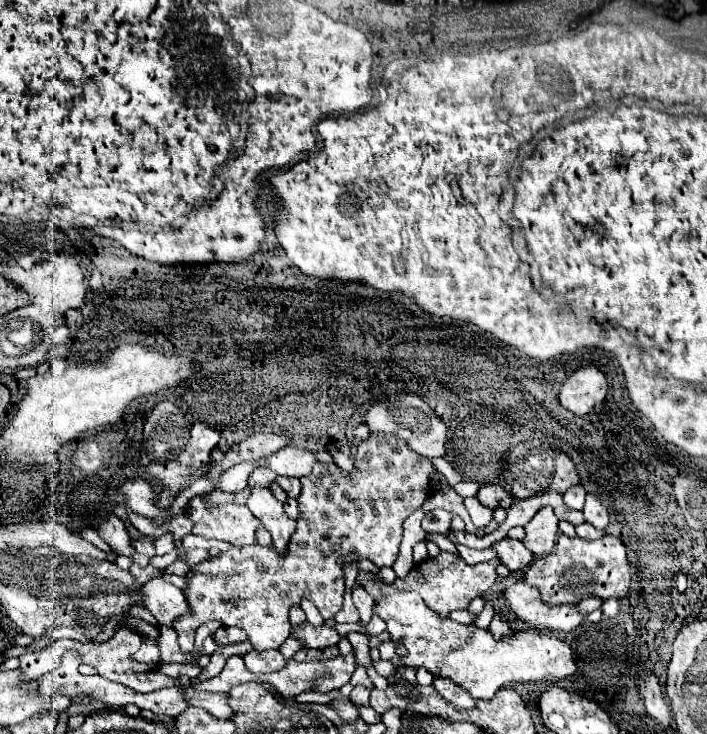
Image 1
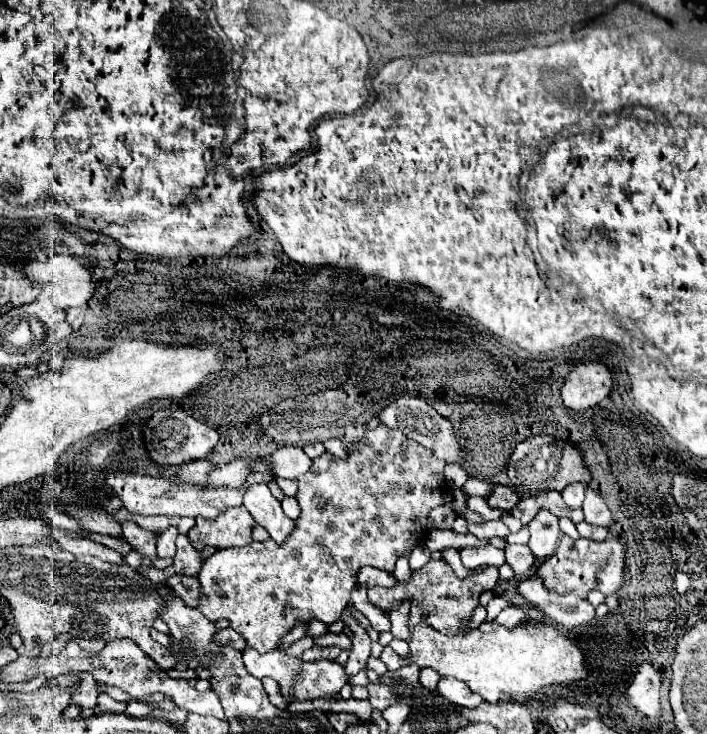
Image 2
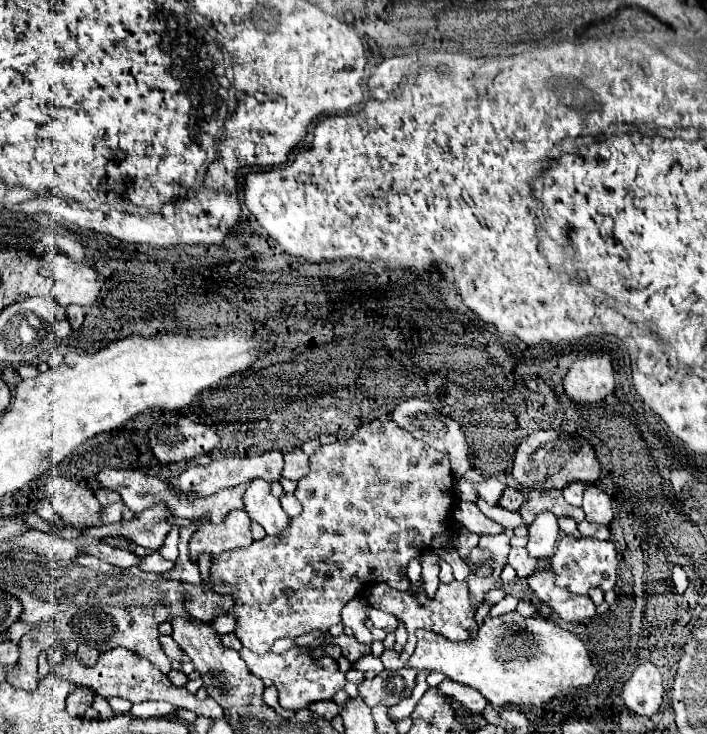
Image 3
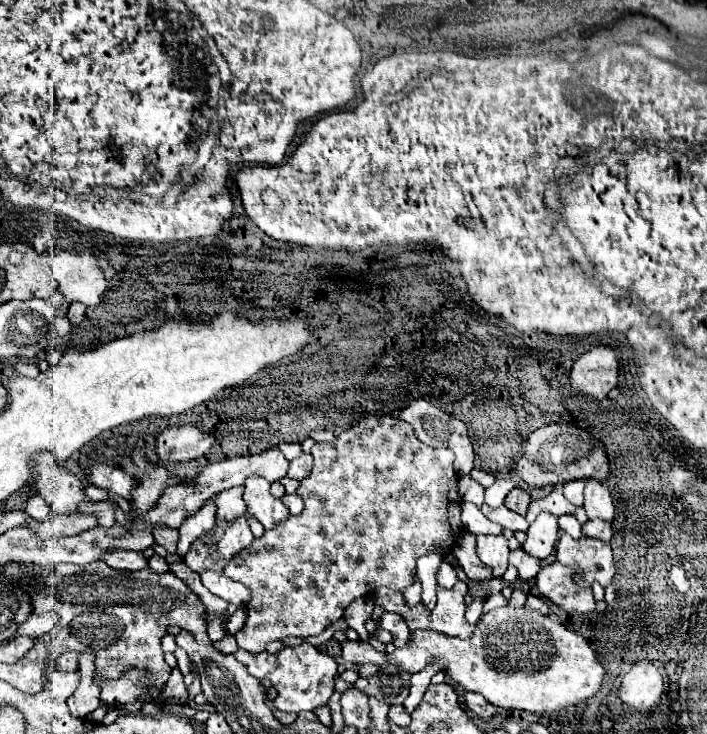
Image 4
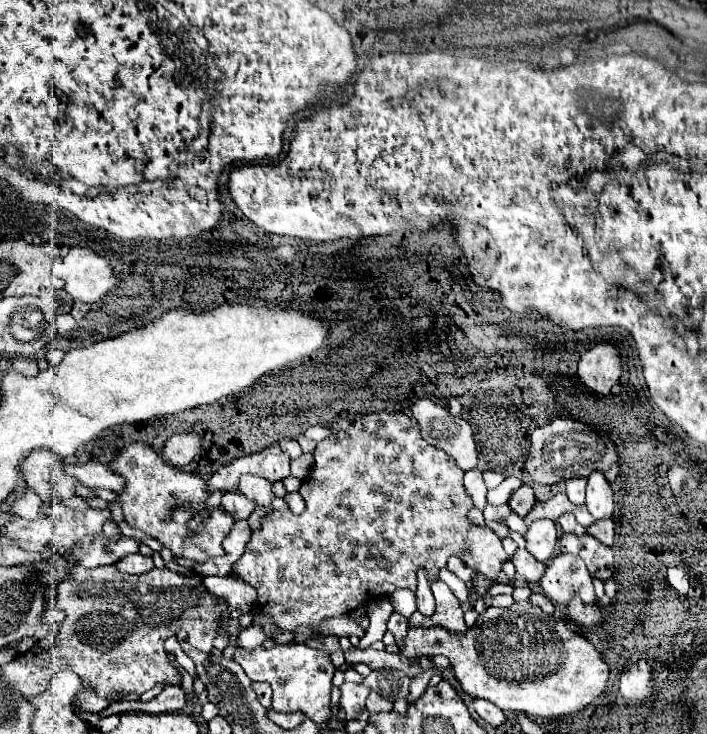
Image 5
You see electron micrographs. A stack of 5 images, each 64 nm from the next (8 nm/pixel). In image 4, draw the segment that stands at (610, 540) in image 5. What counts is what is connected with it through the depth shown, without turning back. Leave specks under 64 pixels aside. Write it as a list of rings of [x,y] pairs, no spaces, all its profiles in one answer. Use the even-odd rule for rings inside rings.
[[[590,520],[590,522],[582,524],[582,534],[590,536],[590,538],[604,540],[604,542],[610,542],[610,538],[612,538],[612,524],[610,522],[602,522],[602,520]]]

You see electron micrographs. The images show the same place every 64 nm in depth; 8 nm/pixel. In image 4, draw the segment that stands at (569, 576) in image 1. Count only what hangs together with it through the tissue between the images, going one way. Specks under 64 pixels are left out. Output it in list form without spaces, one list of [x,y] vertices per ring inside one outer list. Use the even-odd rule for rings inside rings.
[[[564,534],[556,548],[556,560],[574,568],[572,580],[578,588],[590,588],[594,582],[606,588],[616,572],[610,542],[600,542],[596,538],[582,536],[574,540]]]

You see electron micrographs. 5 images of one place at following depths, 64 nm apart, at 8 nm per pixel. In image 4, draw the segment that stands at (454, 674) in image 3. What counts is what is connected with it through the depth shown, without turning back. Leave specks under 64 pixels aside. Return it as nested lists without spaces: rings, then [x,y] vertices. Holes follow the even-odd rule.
[[[508,606],[496,608],[486,616],[482,616],[476,622],[476,632],[470,640],[456,640],[452,636],[444,636],[432,630],[418,630],[414,644],[388,654],[388,662],[412,674],[420,672],[428,664],[444,666],[444,674],[452,682],[456,682],[466,690],[484,694],[484,698],[490,704],[506,710],[528,710],[540,714],[564,710],[572,704],[592,698],[600,690],[604,676],[604,668],[596,662],[596,656],[588,646],[588,642],[580,634],[568,630],[564,618],[544,616],[538,612],[528,612],[526,608],[508,608]]]

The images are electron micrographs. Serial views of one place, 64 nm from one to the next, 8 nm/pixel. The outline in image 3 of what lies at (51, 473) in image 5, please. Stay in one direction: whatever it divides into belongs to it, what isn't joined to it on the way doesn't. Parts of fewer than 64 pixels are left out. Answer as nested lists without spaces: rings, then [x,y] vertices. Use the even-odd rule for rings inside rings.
[[[54,468],[46,476],[46,490],[48,500],[52,502],[54,510],[70,524],[78,524],[84,528],[104,526],[102,524],[102,506],[96,500],[94,494],[90,494],[88,488],[74,484],[66,478],[62,478]]]

